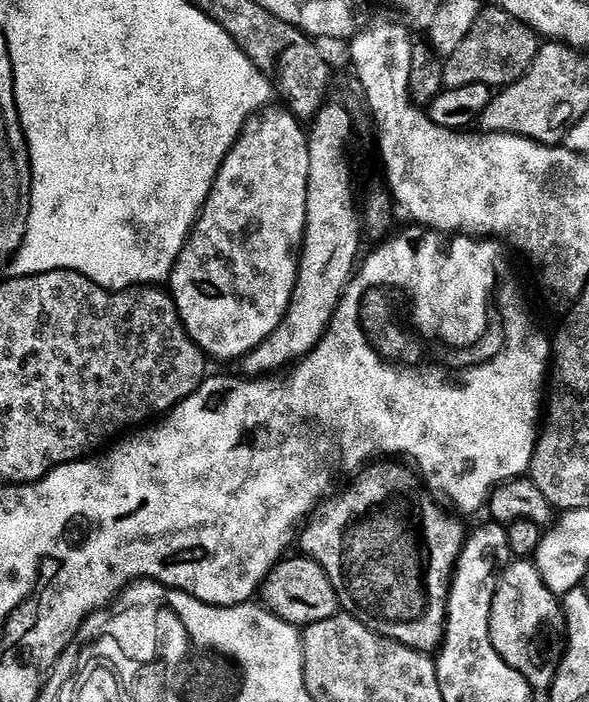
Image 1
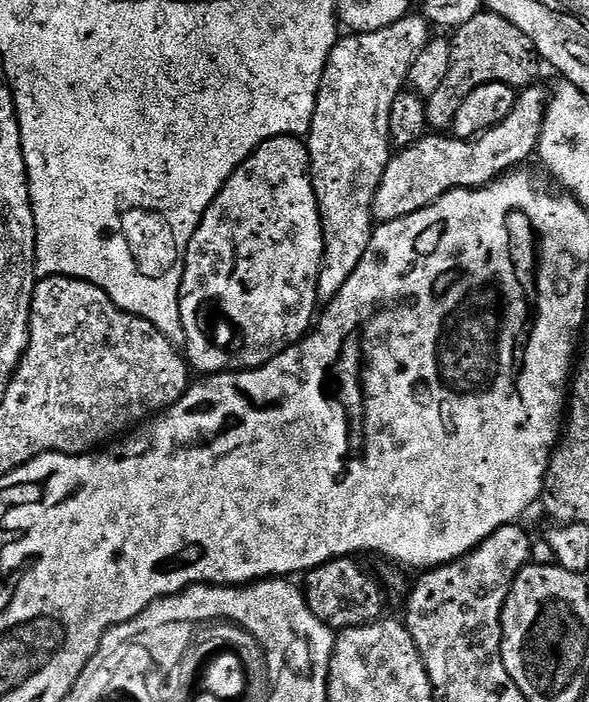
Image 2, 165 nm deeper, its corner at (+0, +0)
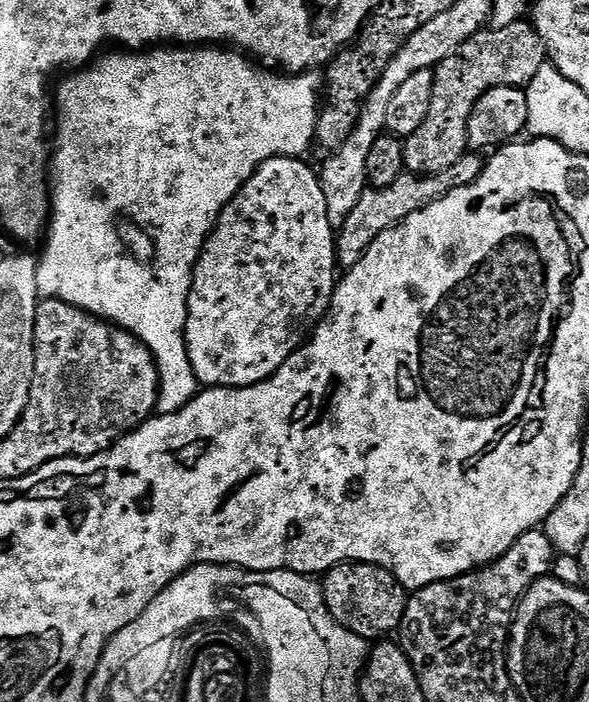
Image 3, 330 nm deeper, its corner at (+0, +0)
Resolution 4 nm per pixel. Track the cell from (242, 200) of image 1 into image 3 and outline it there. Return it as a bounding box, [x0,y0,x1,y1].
[184,156,338,388]

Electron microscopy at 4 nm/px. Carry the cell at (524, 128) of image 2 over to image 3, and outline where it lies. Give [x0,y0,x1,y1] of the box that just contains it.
[335,154,485,270]

